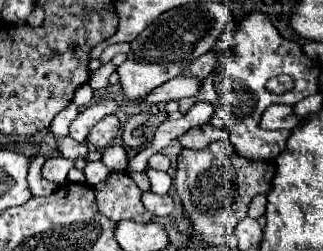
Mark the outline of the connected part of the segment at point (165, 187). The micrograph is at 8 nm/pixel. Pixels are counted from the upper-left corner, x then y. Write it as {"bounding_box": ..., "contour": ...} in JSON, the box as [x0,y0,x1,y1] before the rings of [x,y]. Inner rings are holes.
{"bounding_box":[144,166,172,194],"contour":[[[148,166],[144,172],[146,172],[146,176],[150,178],[150,182],[152,182],[152,190],[154,190],[154,192],[158,192],[158,194],[166,194],[166,192],[170,190],[170,186],[172,186],[172,178],[170,178],[166,172],[154,170],[154,168],[150,168],[150,166]]]}

